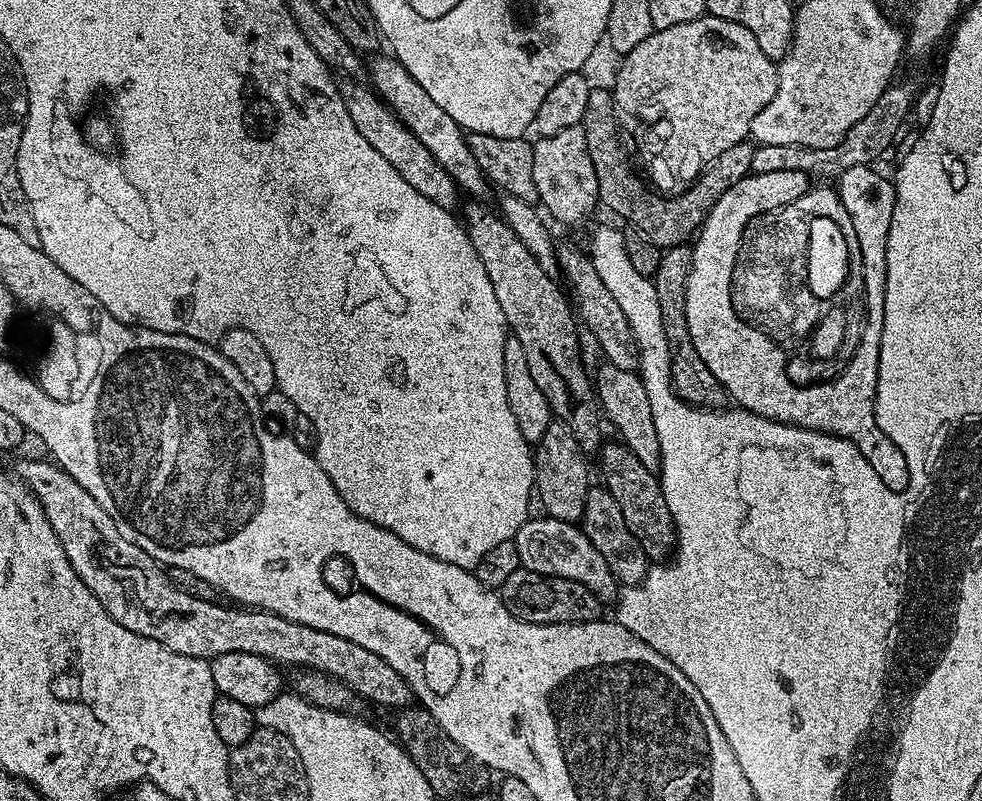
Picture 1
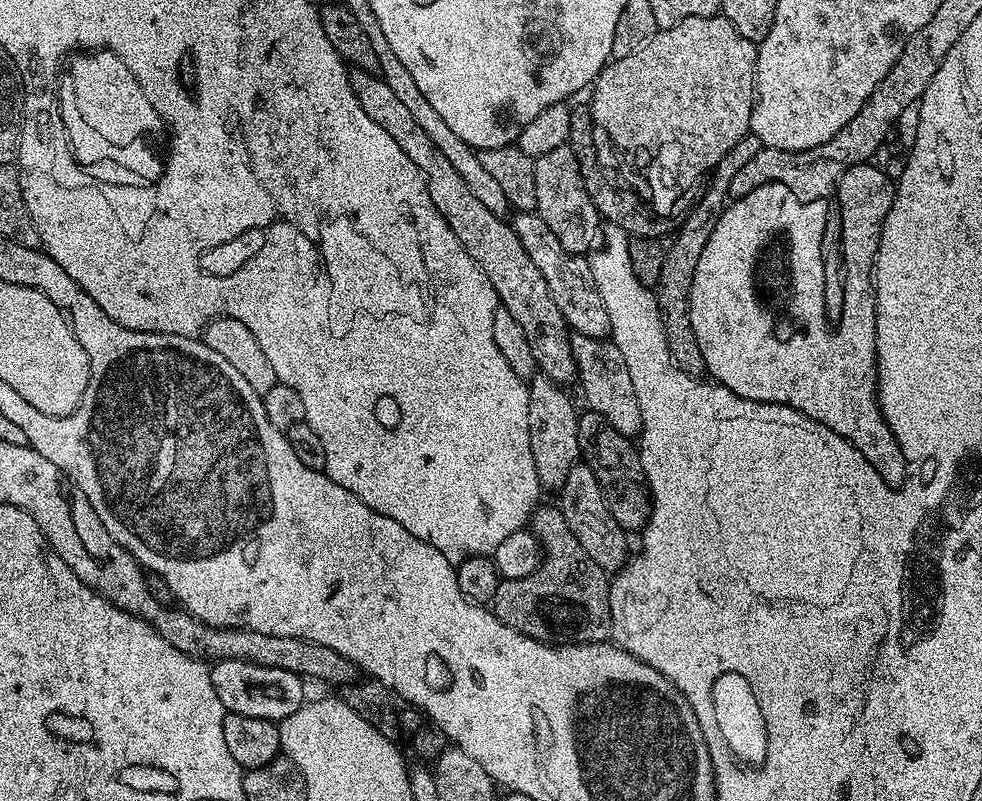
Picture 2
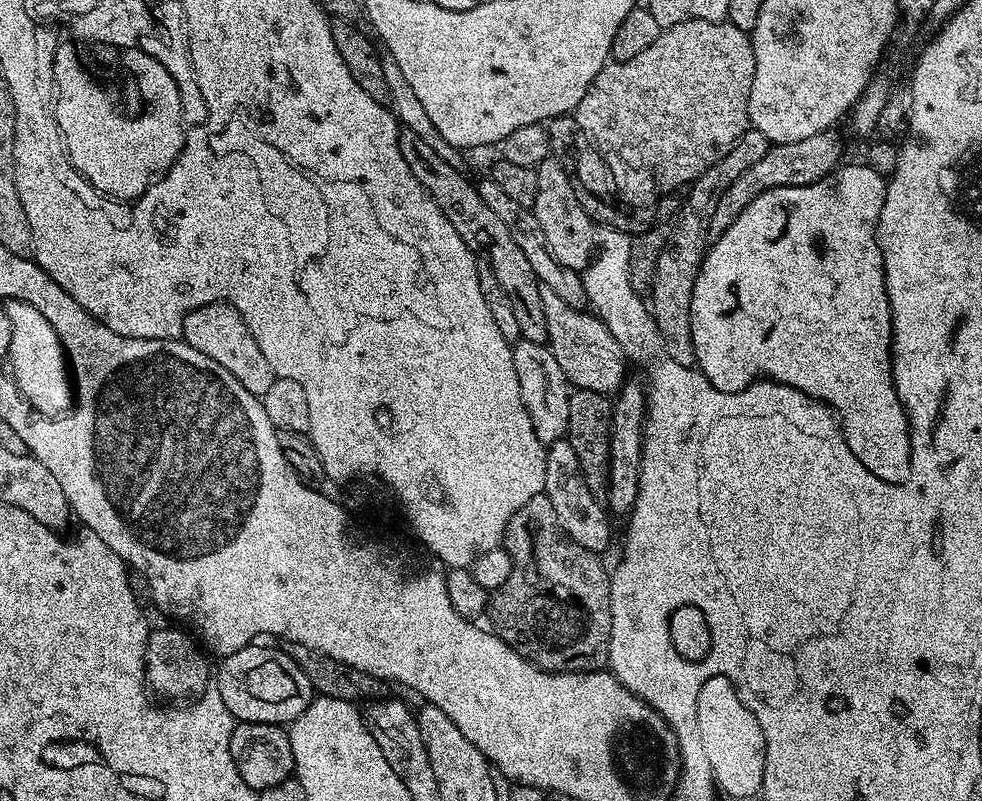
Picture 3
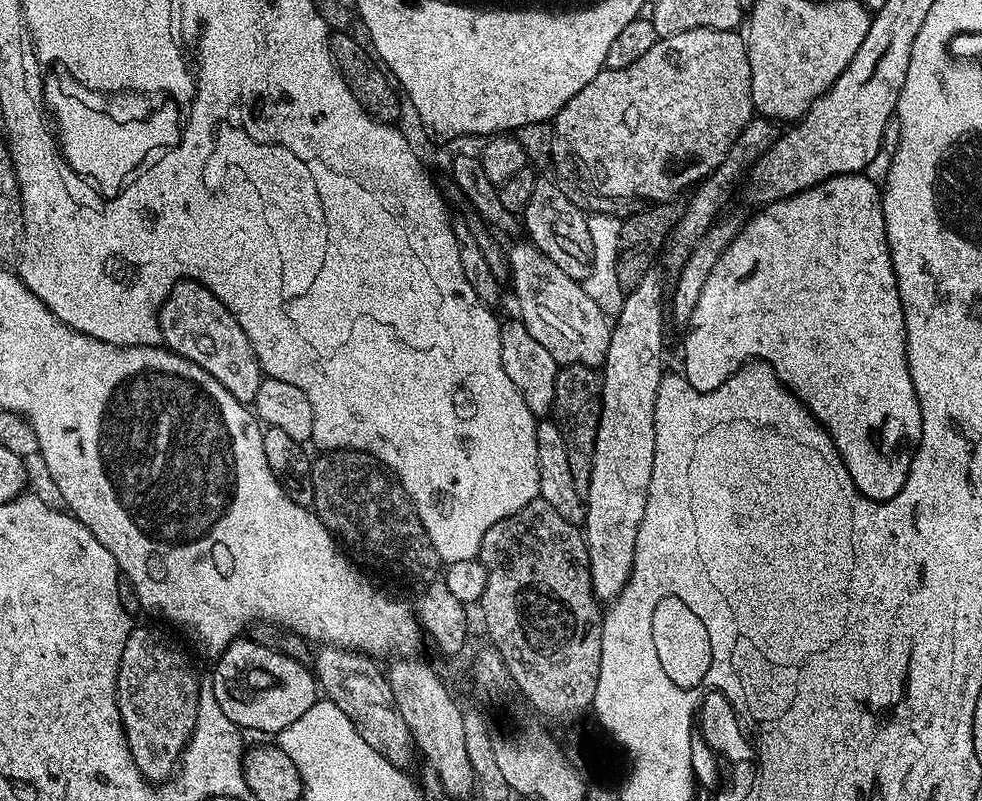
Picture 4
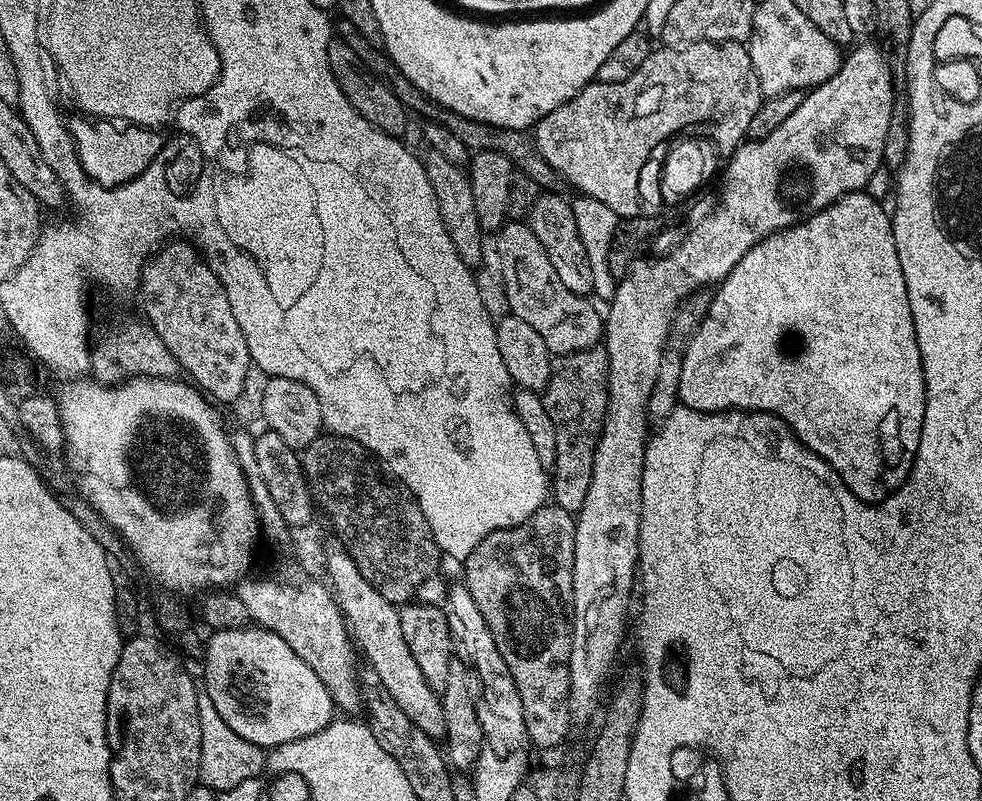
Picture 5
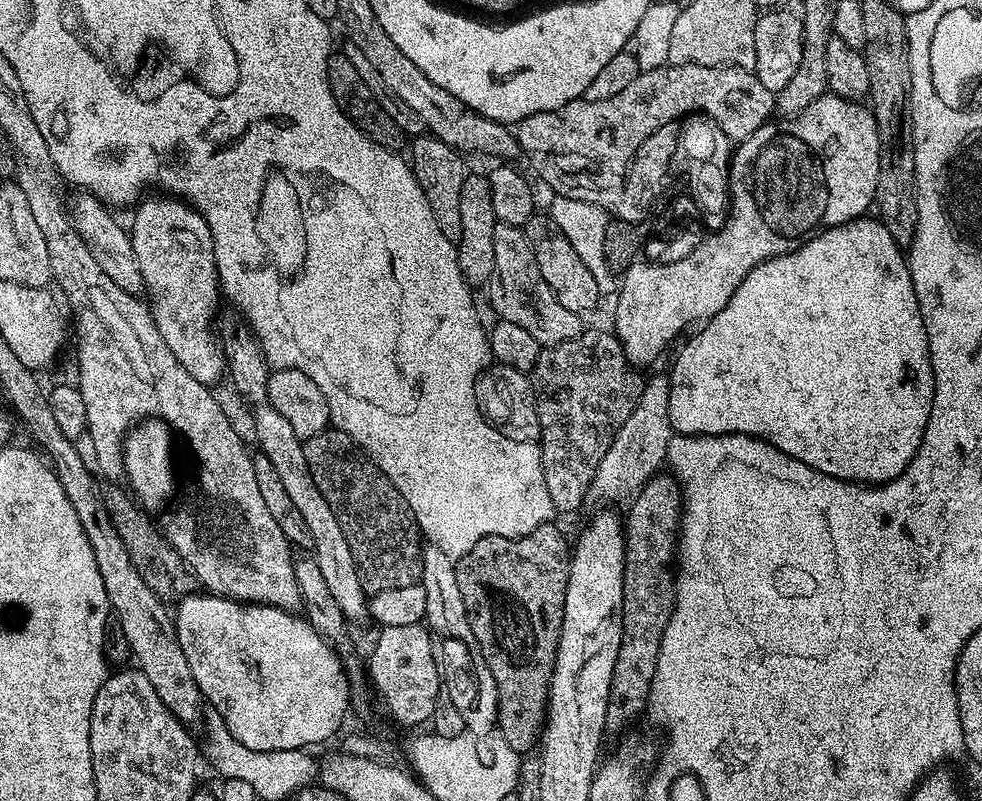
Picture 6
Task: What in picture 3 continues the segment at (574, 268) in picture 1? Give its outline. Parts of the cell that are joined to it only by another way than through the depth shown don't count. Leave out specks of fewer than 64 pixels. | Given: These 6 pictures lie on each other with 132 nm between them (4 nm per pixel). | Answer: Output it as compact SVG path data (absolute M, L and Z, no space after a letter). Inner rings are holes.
M491 178L479 181L478 187L482 194L482 202L486 202L486 206L490 206L490 210L494 210L494 214L498 214L498 218L502 218L502 222L506 222L506 230L510 230L510 238L514 238L514 242L522 249L522 254L526 254L526 259L530 262L530 270L534 270L536 279L540 281L541 285L554 290L554 294L558 294L558 298L570 302L570 306L584 308L588 304L588 295L584 289L583 275L556 261L554 254L544 241L535 212L526 206L518 206L518 202L513 202L508 195L502 194L498 182L494 182Z

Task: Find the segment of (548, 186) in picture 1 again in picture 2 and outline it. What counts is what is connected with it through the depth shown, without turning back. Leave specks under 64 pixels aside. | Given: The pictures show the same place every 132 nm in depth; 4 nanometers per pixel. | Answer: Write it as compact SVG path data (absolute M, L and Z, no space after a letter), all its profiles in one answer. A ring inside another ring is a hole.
M571 144L557 146L555 150L550 150L550 154L535 157L535 161L534 190L538 190L536 212L542 222L546 222L550 230L554 230L554 235L558 237L558 242L562 242L566 251L591 253L601 235L602 221L594 202L590 202L590 194L584 185L578 158Z

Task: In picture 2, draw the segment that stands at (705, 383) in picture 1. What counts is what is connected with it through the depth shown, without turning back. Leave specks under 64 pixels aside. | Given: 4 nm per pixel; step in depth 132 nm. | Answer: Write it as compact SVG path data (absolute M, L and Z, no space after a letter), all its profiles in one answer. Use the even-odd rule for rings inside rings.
M749 134L734 142L734 147L727 154L722 154L722 162L718 162L710 173L704 197L691 205L689 217L671 237L666 247L666 258L662 258L662 274L658 274L654 291L658 314L662 318L662 330L666 334L666 346L670 346L673 364L697 378L703 377L706 369L702 350L698 350L698 338L694 338L694 326L690 326L690 290L694 282L694 270L698 270L698 258L702 258L702 250L706 242L710 242L710 234L714 234L714 226L718 226L718 218L724 212L730 181L734 179L734 174L738 174L738 170L742 170L742 166L746 166L746 162L750 162L750 158L754 158L754 154L758 154L761 147L758 137Z

